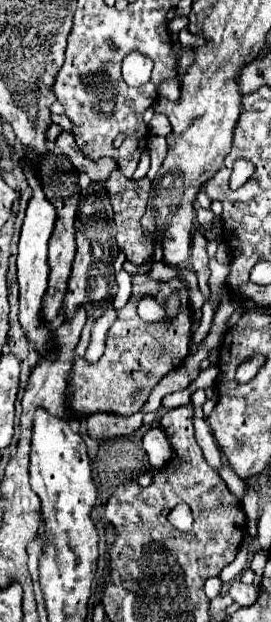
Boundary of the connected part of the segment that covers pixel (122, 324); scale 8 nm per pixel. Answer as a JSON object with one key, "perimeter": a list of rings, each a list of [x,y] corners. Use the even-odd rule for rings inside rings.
{"perimeter":[[[146,273],[132,275],[132,297],[126,303],[126,307],[116,311],[118,321],[114,321],[114,325],[108,329],[106,351],[100,357],[100,361],[94,365],[86,363],[80,357],[74,361],[74,367],[72,367],[74,375],[70,375],[70,389],[68,389],[68,393],[72,395],[68,399],[70,407],[84,413],[86,417],[94,413],[114,413],[114,415],[126,417],[136,411],[142,411],[148,401],[148,395],[160,383],[160,379],[184,361],[192,339],[190,337],[192,313],[190,313],[186,289],[182,287],[182,283],[178,279],[174,279],[172,283],[154,281]],[[172,283],[174,283],[172,289],[180,293],[180,313],[168,321],[152,321],[152,323],[142,321],[136,311],[138,301],[146,295],[152,295],[164,301],[164,297],[168,297],[166,289]]]}

